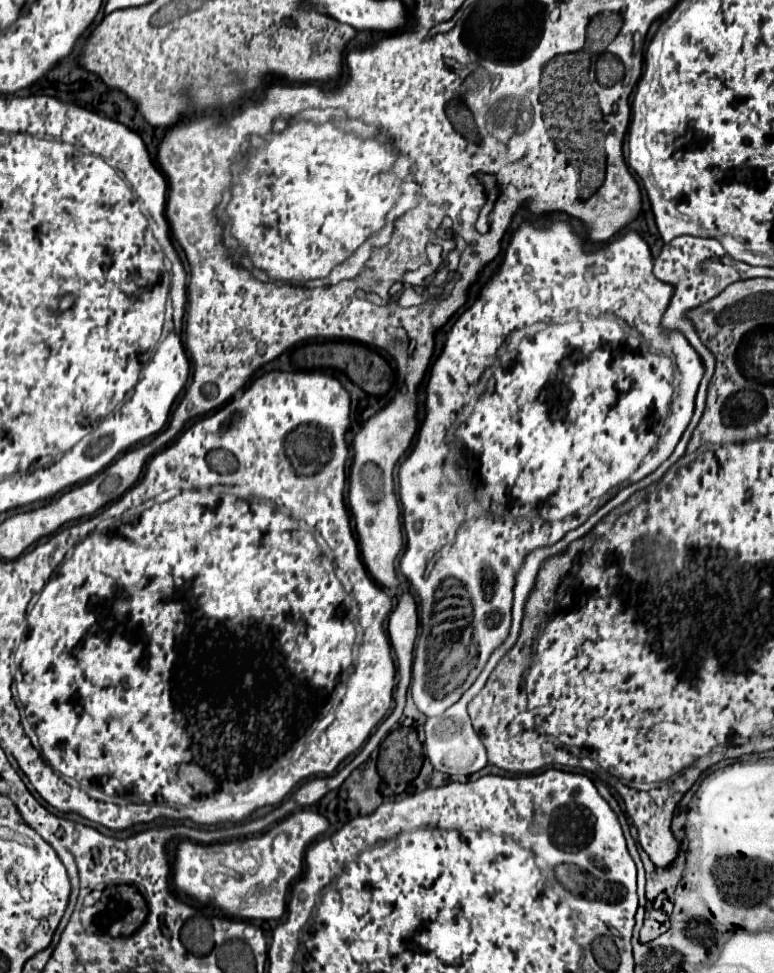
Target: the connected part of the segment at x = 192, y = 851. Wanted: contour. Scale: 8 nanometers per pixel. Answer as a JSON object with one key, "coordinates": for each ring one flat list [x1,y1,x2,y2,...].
{"coordinates":[[302,809,268,831,246,839,214,843,208,847,188,839,180,841,174,857,174,887,184,897,214,905,228,917,262,921,282,919,286,913,286,893,292,883,302,877,306,847,328,827,330,821,322,813]]}

